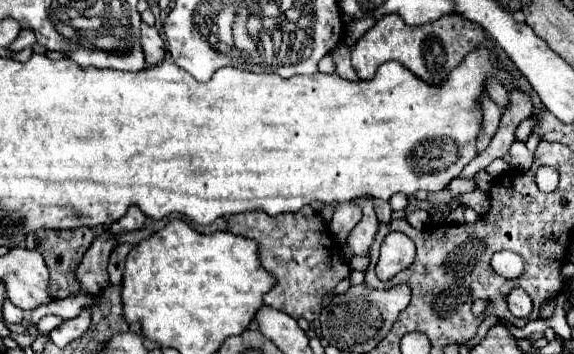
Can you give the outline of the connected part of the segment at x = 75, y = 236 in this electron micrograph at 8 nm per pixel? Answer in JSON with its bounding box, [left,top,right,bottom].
[27,228,95,298]

